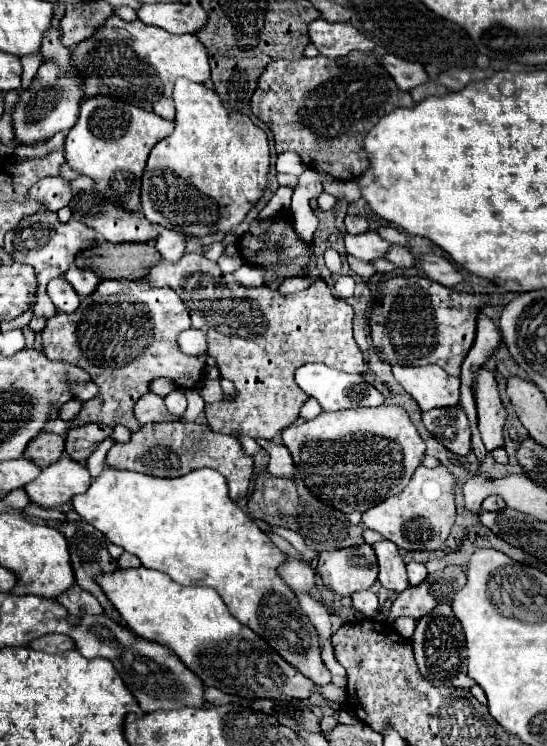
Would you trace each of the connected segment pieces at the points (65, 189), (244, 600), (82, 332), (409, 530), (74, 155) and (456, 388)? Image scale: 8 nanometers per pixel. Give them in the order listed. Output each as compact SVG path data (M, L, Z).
M56 176L56 178L44 178L34 186L34 192L30 192L30 196L34 196L36 200L44 202L46 210L60 210L64 206L70 204L72 200L72 188L70 188L70 180Z
M106 466L88 492L72 498L72 506L112 544L138 556L142 566L164 572L182 586L214 588L236 620L262 636L316 686L332 682L320 658L318 632L278 574L286 554L230 500L226 478L218 470L198 468L180 478L154 478Z
M104 280L92 296L82 298L76 312L52 316L40 334L44 356L82 368L100 388L96 398L82 404L70 426L98 422L114 428L122 424L130 432L138 432L142 424L134 418L134 404L148 392L148 384L160 376L174 380L184 390L202 384L198 392L208 404L224 400L220 382L204 380L208 354L188 356L178 348L178 334L188 328L190 316L180 296L168 286L158 288L144 280Z
M420 466L410 484L398 494L382 504L366 510L362 514L362 524L380 532L384 538L398 544L402 550L438 550L450 534L450 528L456 520L456 506L454 506L454 476L438 466L426 468Z
M90 96L82 102L78 122L66 134L66 162L72 170L90 176L106 200L114 200L114 204L122 204L122 208L140 212L140 178L148 154L154 144L172 134L172 130L174 122L164 120L154 112L110 96Z
M392 366L392 372L422 412L460 406L460 380L440 366Z

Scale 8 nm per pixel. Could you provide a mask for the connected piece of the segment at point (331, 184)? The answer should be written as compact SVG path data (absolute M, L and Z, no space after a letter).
M322 176L322 184L324 184L324 190L330 192L332 196L336 196L336 198L346 198L348 202L356 202L360 198L358 182L356 184L352 180L338 182L338 180L330 178L330 176Z

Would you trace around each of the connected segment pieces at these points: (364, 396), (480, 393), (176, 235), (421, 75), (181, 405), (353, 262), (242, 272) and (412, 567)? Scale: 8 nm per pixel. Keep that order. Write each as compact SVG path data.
M304 364L296 370L294 374L296 384L312 398L318 400L318 404L322 406L322 410L344 410L344 408L360 408L360 406L380 406L384 402L384 396L368 382L364 382L364 378L360 374L348 374L348 372L340 372L334 368L328 368L326 364Z
M488 370L478 372L476 384L474 384L474 396L478 404L478 428L486 444L486 450L492 452L496 448L502 448L504 446L502 428L508 412L502 406L496 380L494 376L490 376Z
M160 228L162 236L156 240L156 248L158 252L162 254L164 260L170 260L170 262L178 262L188 250L186 250L186 234L184 232L176 232L176 230L166 230L166 228Z
M388 54L388 72L390 76L394 76L394 82L402 92L410 92L412 88L428 82L428 74L422 64L414 64L390 54Z
M180 388L172 390L172 392L164 398L164 402L166 402L166 408L168 408L172 414L176 414L176 416L184 414L184 410L186 410L186 396L184 396L184 392L182 392Z
M346 256L346 260L348 260L350 268L352 268L352 270L354 270L358 276L362 276L364 280L368 280L370 276L374 276L374 274L376 274L376 268L374 268L370 262L356 260L356 258L352 258L352 256Z
M244 264L240 270L234 272L234 276L238 276L238 282L246 284L246 286L264 286L266 284L266 272L262 266L254 266L254 264Z
M408 562L408 564L406 564L406 568L408 568L408 580L410 580L410 584L412 584L412 586L420 584L420 582L428 576L426 566L424 566L424 564L420 564L420 562Z

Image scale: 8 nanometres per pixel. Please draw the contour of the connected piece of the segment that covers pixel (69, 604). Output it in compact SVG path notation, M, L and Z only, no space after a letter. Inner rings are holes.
M72 584L60 598L58 602L62 606L66 606L66 610L72 614L72 616L86 616L86 614L102 614L104 608L100 606L100 602L90 594L90 592L84 592L82 588L78 588L76 584Z

